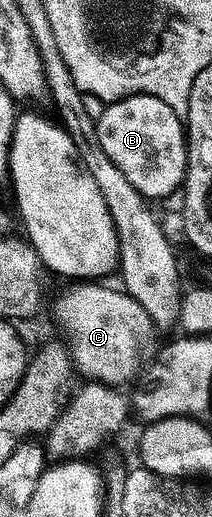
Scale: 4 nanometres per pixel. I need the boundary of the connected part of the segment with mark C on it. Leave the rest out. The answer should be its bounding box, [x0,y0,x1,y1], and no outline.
[54,283,160,387]

